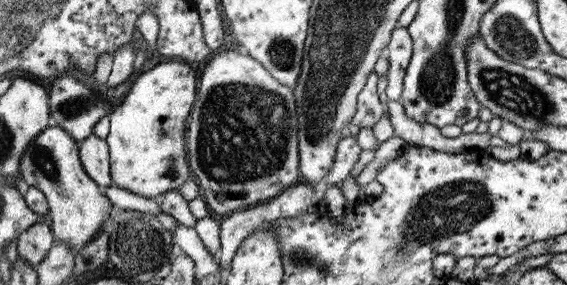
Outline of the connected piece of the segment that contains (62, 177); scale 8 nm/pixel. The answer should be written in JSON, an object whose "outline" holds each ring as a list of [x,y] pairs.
{"outline":[[[52,123],[45,128],[22,152],[18,178],[25,187],[37,187],[44,194],[54,242],[68,244],[75,255],[103,225],[108,224],[108,218],[115,208],[108,202],[101,187],[86,175],[79,160],[78,142],[72,141],[72,137],[68,137],[61,127]]]}

